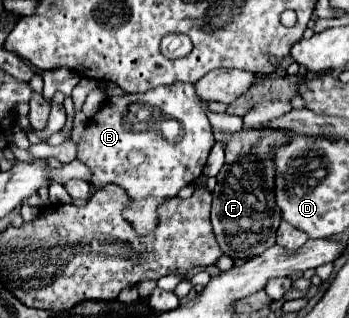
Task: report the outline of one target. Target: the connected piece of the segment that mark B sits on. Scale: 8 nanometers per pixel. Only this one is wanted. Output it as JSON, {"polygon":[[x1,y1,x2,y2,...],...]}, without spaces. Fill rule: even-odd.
{"polygon":[[173,83,173,85,163,85,157,89,151,89,147,93,129,93,123,97,109,97,105,101,105,105,87,121,87,127,81,133,81,141,77,145,77,159,89,167,89,171,91,171,89,183,95,185,97,189,105,187,109,183,125,189,125,193,129,195,129,205,123,211,123,217,129,219,129,223,133,225,137,235,143,237,143,235,149,235,159,223,157,207,165,199,175,197,181,187,193,183,201,175,207,155,213,145,215,145,215,139,213,139,211,125,205,115,205,109,203,109,203,101,197,99,193,85],[165,119,173,119,179,123,179,135,173,141,167,141,163,137,161,123]]}

